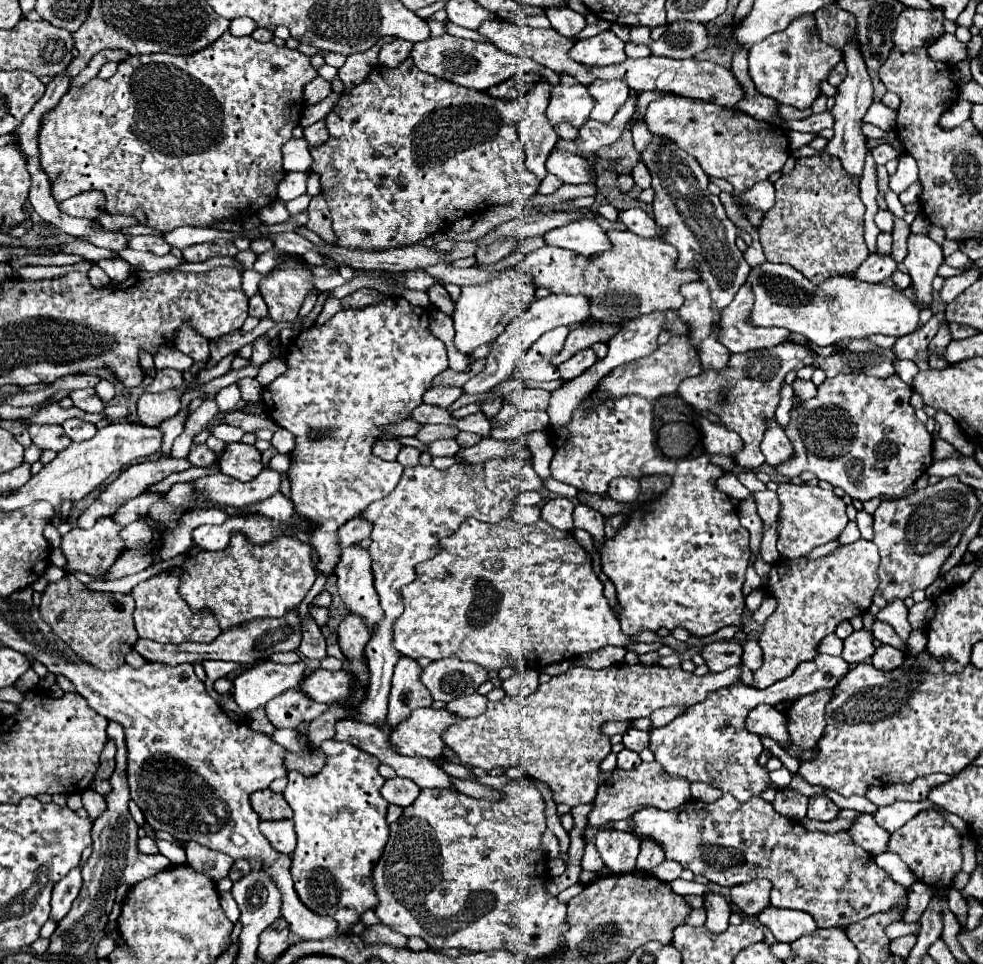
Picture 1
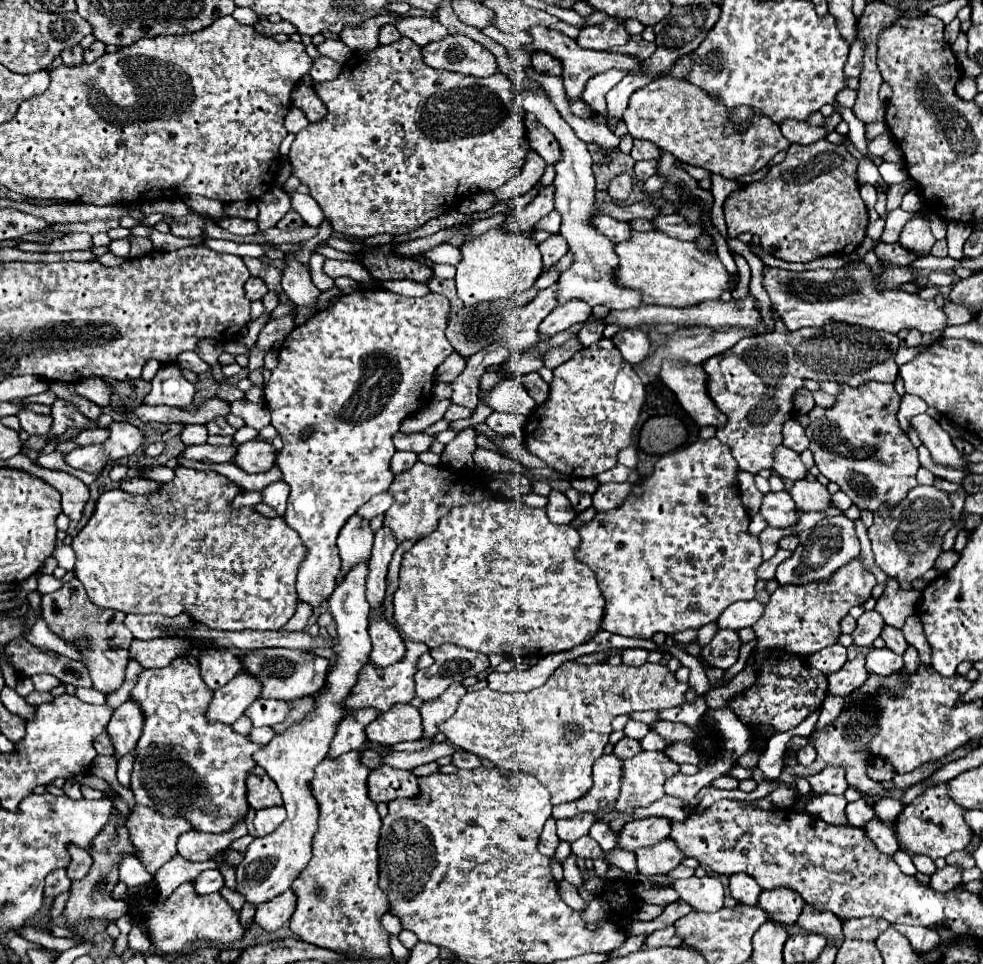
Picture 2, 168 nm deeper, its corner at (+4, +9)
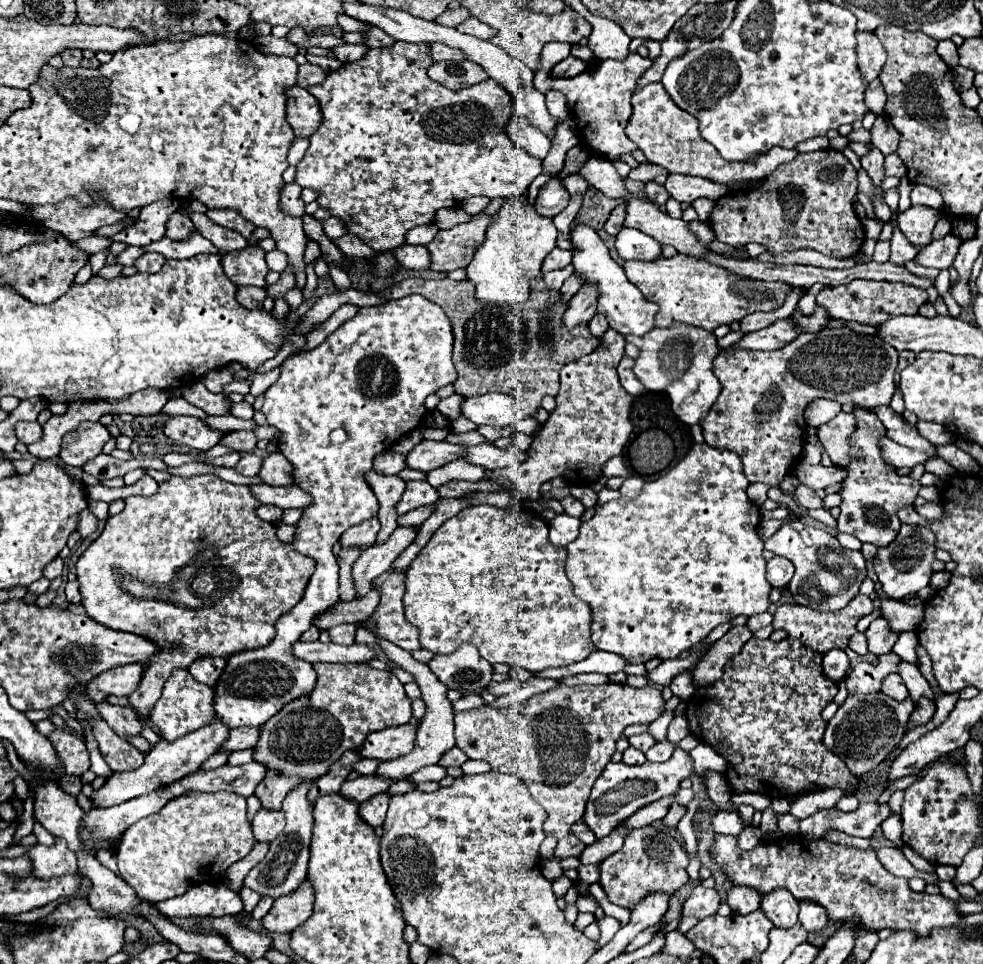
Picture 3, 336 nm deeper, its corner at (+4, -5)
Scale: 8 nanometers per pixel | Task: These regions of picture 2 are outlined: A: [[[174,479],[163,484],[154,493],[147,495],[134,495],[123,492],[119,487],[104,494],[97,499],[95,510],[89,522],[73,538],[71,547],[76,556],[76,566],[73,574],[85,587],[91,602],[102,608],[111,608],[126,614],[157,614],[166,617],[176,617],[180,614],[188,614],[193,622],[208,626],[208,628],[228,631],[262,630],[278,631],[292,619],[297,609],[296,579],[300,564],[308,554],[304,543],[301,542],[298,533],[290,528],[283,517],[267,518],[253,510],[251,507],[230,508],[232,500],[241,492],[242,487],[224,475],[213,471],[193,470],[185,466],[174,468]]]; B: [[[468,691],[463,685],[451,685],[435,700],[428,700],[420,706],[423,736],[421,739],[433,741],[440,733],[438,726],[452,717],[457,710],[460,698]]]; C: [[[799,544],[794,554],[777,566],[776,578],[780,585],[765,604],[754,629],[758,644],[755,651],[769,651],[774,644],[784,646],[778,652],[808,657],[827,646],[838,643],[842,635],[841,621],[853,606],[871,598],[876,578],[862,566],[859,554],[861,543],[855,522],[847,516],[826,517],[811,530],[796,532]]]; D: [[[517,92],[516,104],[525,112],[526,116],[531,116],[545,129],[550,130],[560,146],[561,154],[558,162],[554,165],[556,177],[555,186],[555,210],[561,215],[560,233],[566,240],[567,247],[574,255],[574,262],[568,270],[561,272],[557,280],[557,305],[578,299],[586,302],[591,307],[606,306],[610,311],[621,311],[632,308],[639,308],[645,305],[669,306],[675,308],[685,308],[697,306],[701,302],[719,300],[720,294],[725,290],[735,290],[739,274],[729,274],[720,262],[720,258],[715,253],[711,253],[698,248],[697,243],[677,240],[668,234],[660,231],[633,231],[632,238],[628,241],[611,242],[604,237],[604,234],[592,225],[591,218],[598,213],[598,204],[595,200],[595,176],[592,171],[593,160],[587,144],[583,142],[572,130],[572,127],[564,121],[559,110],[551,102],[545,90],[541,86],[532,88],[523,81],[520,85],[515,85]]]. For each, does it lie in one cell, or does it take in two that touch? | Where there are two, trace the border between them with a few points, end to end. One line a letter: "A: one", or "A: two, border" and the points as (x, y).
A: one
B: one
C: two, border (858, 558), (856, 557), (841, 566), (825, 581), (780, 585)
D: two, border (616, 244), (614, 251), (619, 263), (614, 278), (624, 287), (637, 289), (644, 303)

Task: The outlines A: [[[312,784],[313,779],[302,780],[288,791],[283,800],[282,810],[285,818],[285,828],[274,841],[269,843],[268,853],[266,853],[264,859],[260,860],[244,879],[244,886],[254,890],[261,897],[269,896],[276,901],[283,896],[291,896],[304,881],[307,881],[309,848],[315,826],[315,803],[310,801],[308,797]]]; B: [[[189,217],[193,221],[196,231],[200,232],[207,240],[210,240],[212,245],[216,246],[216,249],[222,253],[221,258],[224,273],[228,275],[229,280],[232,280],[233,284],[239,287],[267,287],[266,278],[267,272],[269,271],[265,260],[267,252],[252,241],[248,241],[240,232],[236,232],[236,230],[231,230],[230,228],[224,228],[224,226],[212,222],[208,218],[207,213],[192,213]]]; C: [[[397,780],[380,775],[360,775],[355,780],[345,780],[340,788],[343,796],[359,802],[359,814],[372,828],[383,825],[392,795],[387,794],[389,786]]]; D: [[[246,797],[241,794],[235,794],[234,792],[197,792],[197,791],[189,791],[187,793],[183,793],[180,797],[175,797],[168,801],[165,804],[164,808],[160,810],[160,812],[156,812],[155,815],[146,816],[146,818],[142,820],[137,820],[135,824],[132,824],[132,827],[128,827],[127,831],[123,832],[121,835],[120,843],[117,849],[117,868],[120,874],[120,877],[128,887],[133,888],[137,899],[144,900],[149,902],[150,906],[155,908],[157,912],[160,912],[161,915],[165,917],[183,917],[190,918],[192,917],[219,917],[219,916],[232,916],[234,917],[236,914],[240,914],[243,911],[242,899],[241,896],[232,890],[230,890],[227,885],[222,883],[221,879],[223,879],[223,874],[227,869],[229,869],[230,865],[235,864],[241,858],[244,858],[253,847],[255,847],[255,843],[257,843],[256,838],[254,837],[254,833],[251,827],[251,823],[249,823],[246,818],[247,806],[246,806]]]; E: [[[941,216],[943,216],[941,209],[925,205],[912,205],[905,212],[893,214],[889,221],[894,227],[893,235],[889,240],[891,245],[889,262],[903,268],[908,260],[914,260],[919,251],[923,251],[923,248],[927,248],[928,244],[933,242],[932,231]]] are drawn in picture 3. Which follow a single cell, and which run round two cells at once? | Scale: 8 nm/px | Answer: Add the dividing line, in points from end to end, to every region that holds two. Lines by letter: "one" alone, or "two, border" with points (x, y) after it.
A: one
B: two, border (252, 243), (241, 249), (235, 249), (222, 254)
C: two, border (386, 792), (381, 791), (371, 795), (359, 803)
D: two, border (220, 881), (199, 881), (179, 895), (150, 904)
E: two, border (897, 213), (896, 223), (898, 228), (907, 240), (919, 250)

